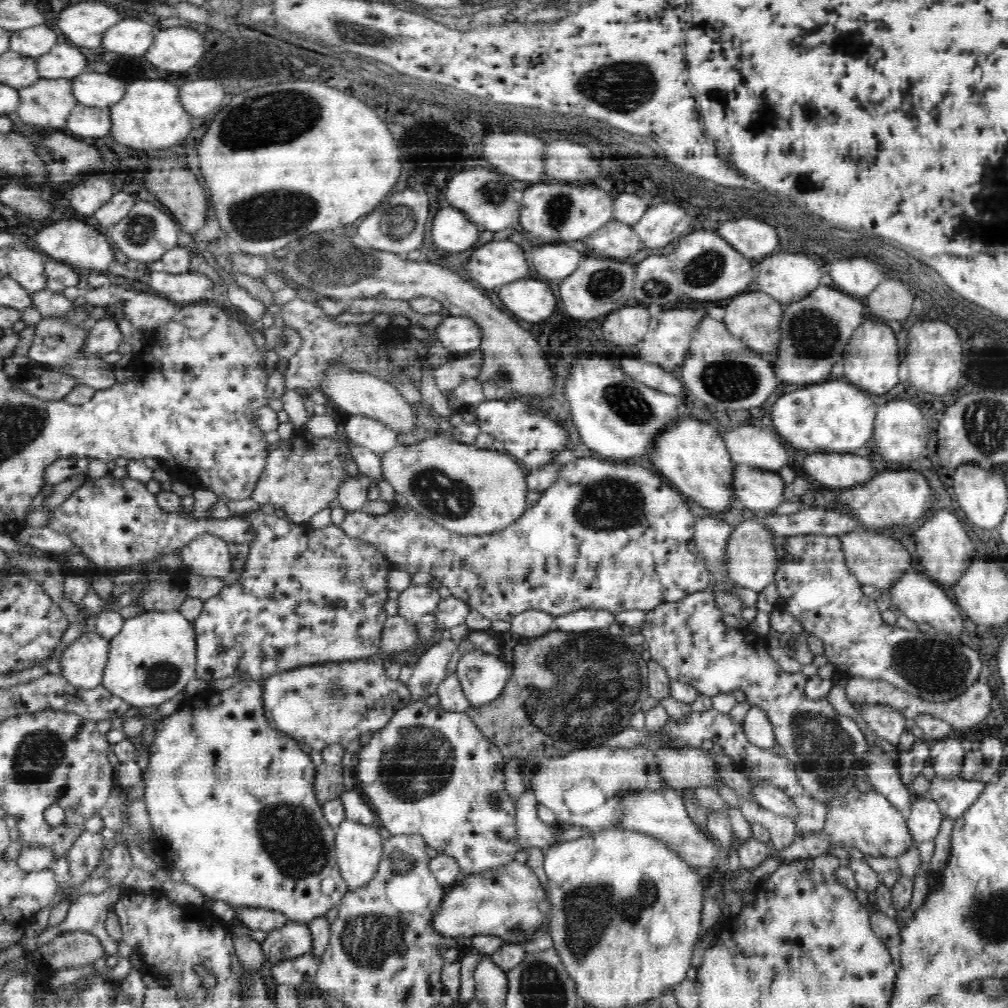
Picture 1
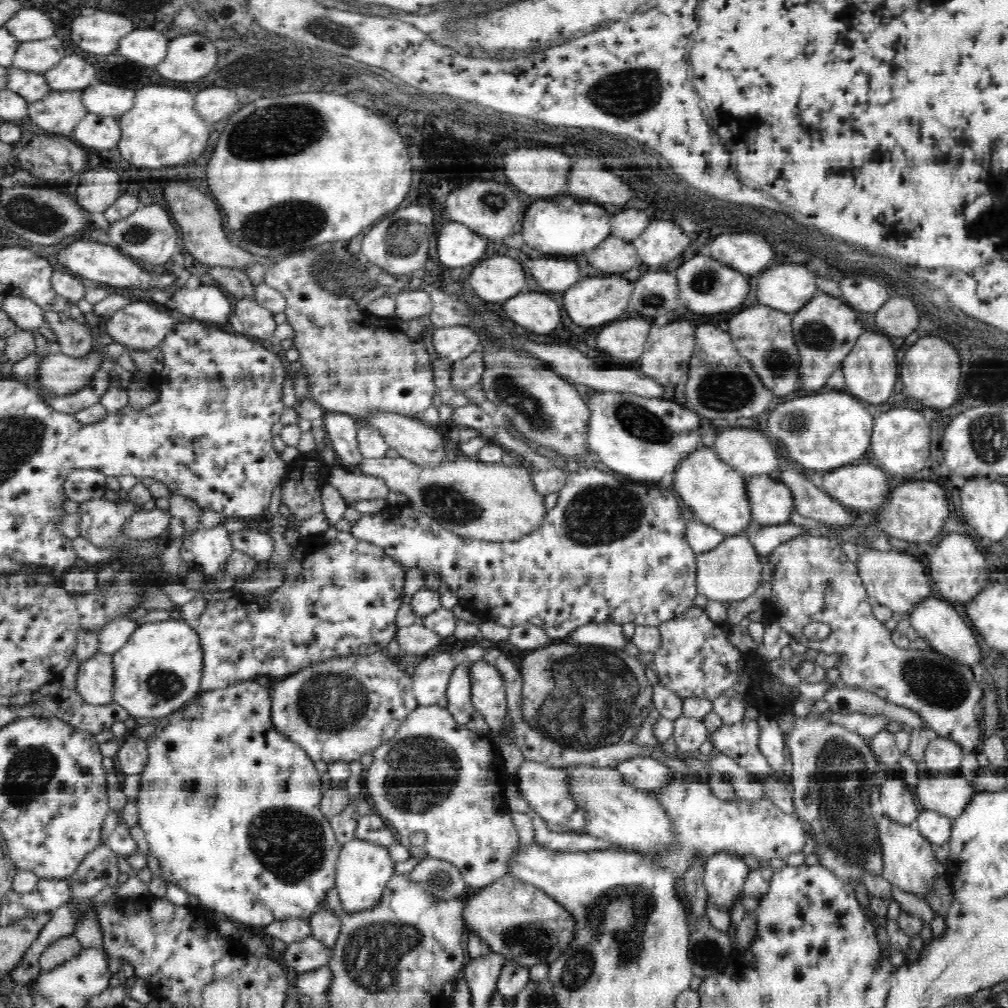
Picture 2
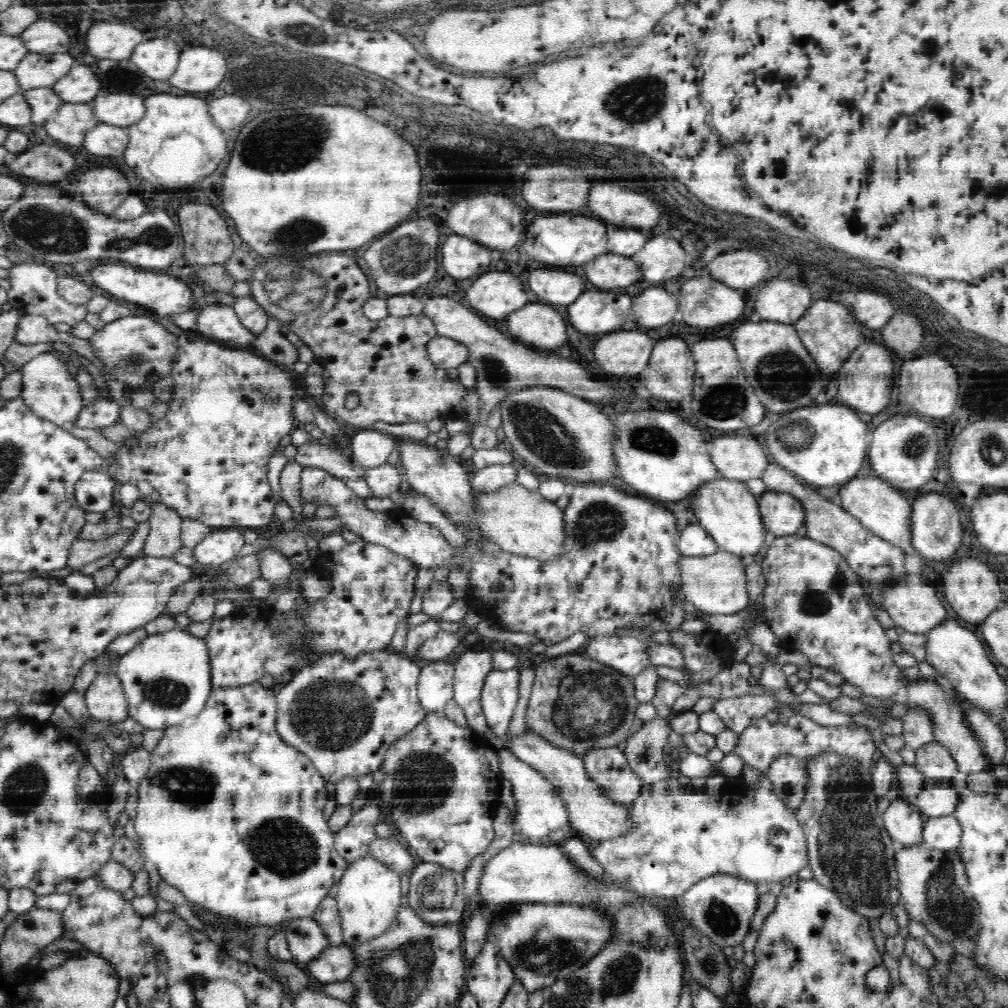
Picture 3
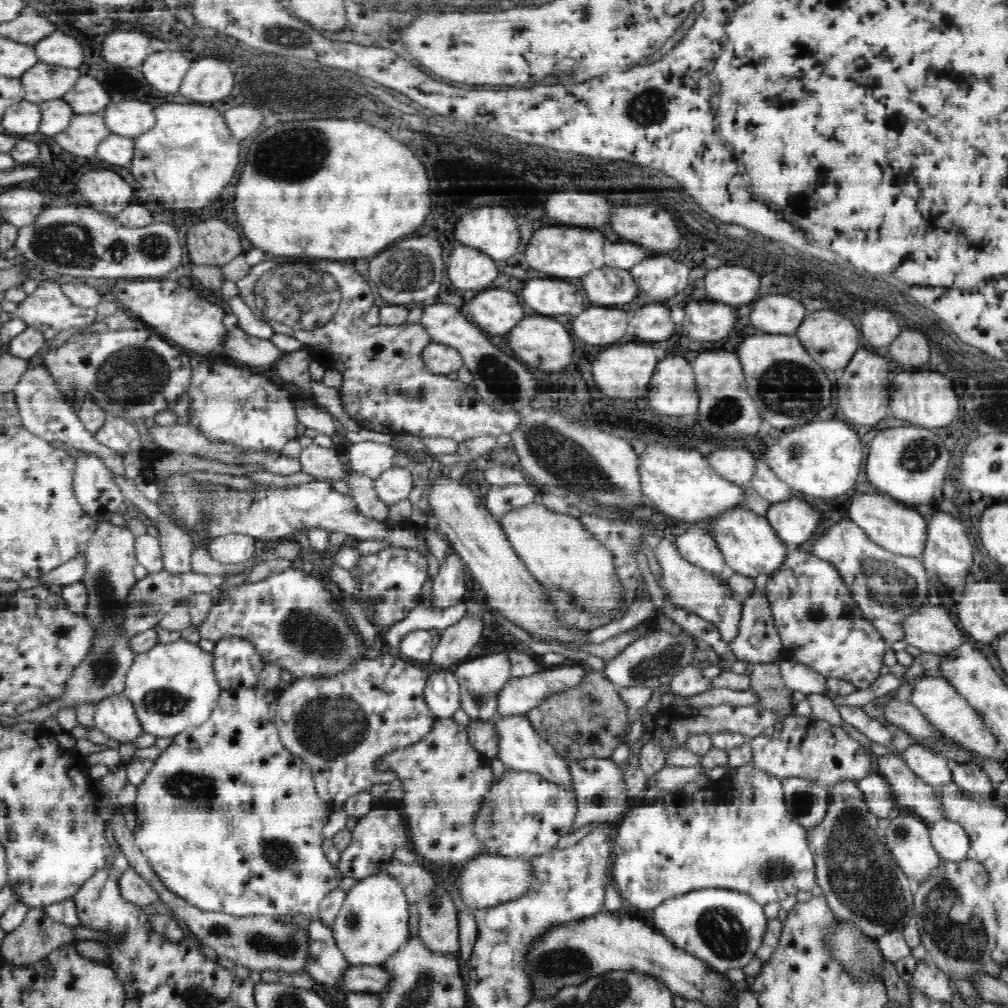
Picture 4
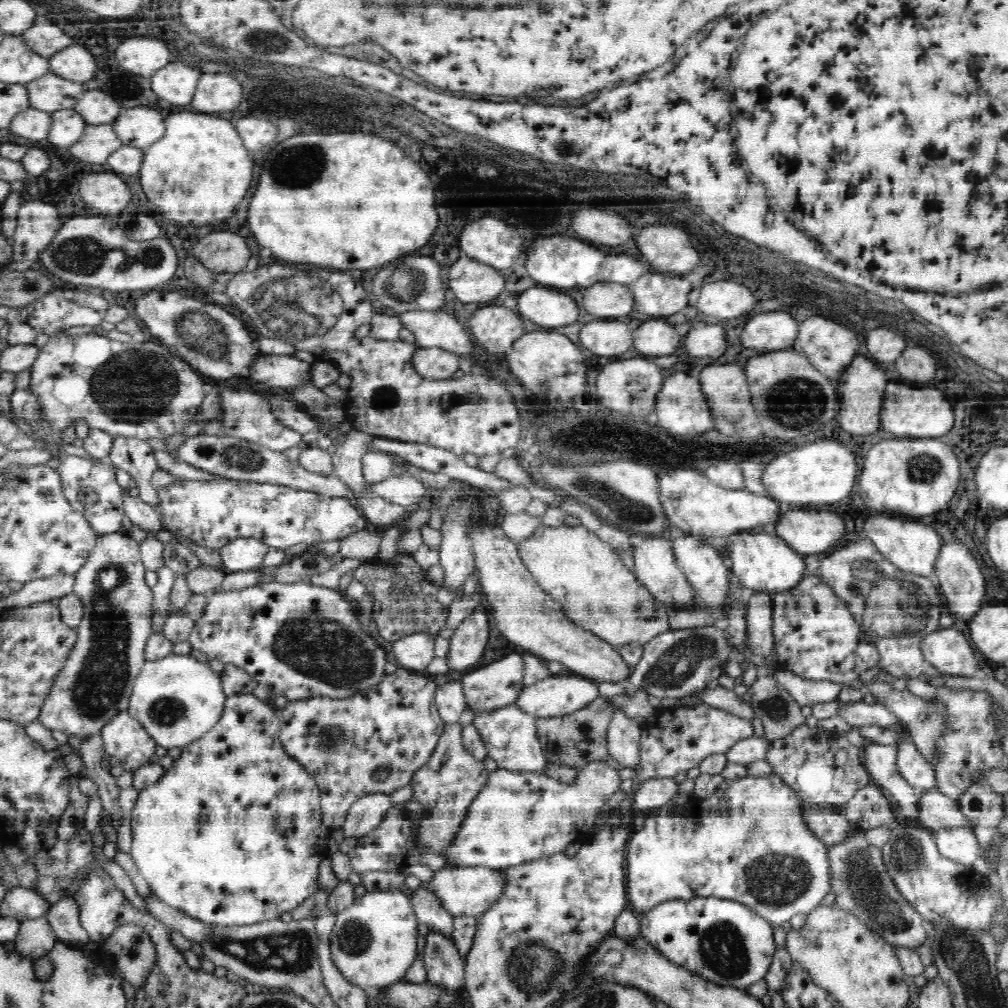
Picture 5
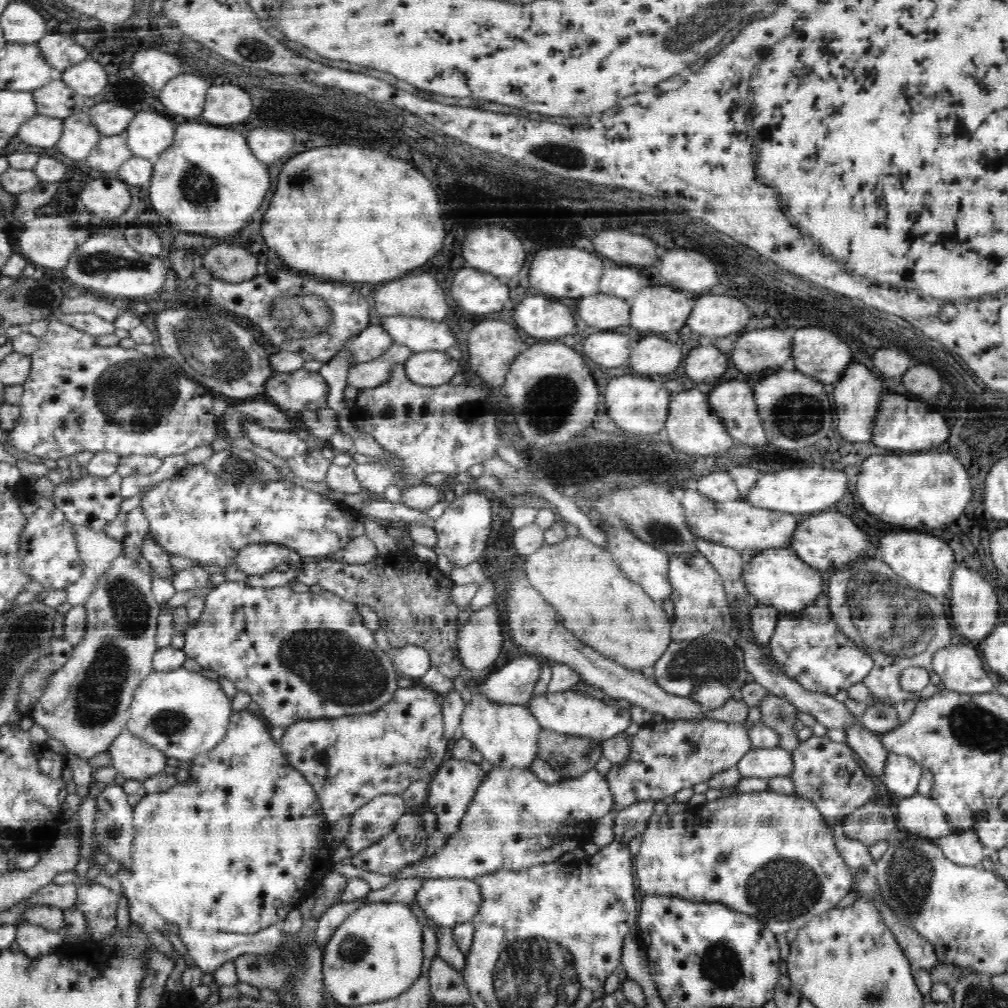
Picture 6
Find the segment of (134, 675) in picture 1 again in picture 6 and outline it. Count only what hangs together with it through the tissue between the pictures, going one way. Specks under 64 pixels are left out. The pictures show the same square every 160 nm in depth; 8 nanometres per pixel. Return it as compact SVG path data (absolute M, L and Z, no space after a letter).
M185 667L168 672L152 671L136 690L125 727L134 738L144 741L178 761L194 761L220 744L231 728L232 704L218 684Z

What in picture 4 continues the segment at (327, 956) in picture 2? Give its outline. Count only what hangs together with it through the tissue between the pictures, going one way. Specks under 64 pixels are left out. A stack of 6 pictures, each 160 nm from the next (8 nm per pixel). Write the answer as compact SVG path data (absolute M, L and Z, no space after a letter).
M349 965L342 977L343 988L345 992L386 993L390 990L391 976L384 969Z

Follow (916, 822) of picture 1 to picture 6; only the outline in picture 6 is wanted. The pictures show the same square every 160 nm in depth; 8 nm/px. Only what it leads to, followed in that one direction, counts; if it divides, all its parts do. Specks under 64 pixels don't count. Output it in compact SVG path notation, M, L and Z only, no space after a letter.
M974 830L953 832L944 838L936 838L934 843L952 862L964 866L982 865L986 862L988 851Z

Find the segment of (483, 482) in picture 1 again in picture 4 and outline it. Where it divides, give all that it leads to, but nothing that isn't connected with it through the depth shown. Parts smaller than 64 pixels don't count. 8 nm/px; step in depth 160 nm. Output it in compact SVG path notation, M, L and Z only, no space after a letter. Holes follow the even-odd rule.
M312 443L303 447L298 456L301 470L315 479L346 480L347 466L340 461L335 448L327 448ZM535 502L504 513L498 519L520 560L545 588L555 592L559 590L570 598L574 594L580 606L598 612L612 612L618 606L620 598L622 612L625 611L626 587L616 573L614 554L592 532L584 528L579 519L566 513L552 512Z

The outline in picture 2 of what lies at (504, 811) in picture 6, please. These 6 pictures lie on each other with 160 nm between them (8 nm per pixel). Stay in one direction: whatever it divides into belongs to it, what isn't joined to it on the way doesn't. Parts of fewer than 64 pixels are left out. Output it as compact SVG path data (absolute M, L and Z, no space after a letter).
M526 759L518 768L516 778L521 796L537 818L544 820L547 826L560 826L563 832L583 833L586 826L585 814L577 808L576 801L569 796L565 776L564 768L548 767L543 763Z

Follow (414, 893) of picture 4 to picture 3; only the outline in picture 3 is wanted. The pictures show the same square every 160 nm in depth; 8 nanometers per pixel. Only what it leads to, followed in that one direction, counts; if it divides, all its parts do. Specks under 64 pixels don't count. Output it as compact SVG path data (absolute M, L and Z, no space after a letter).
M376 836L376 840L369 842L367 854L380 860L384 865L392 867L398 875L407 872L411 876L416 866L410 851L404 848L398 840L390 838Z

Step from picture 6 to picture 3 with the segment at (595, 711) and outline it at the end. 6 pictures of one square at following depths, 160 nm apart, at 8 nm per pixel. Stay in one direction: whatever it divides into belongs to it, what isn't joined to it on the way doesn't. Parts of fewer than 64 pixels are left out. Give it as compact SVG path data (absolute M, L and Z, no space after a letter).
M518 669L492 670L485 678L480 694L482 711L488 727L498 737L508 732L520 700Z

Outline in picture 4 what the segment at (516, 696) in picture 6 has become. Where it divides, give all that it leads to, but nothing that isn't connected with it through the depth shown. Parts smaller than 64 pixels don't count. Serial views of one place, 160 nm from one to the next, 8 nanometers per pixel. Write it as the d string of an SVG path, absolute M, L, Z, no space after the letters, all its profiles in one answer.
M498 652L483 657L468 658L458 663L456 671L457 681L460 683L460 707L472 721L491 721L496 715L496 698L504 683L511 677L510 659L507 653Z

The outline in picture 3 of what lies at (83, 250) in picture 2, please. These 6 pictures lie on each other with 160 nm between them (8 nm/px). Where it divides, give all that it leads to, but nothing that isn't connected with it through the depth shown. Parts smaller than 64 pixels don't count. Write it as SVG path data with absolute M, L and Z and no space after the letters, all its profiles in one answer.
M96 265L95 269L90 270L90 276L96 287L110 292L113 299L119 302L142 304L144 308L150 308L152 312L170 318L174 318L172 314L182 314L196 308L197 301L193 298L192 290L182 280L164 276L163 272L144 273L142 270L134 270L126 265Z

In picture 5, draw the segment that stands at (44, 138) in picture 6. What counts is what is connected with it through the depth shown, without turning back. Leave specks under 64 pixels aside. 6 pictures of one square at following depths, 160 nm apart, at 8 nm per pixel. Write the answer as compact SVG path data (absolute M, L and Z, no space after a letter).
M28 107L12 118L9 130L22 139L40 141L47 138L51 124L52 119L49 112Z

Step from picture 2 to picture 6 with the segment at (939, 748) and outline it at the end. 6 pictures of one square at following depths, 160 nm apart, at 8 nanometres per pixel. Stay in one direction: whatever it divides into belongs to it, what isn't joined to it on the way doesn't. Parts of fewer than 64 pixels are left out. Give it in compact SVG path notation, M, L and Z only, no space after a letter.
M890 753L882 782L896 796L909 797L918 793L918 784L923 772L921 766L912 761L912 758Z

